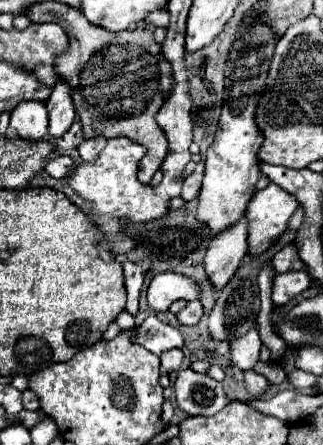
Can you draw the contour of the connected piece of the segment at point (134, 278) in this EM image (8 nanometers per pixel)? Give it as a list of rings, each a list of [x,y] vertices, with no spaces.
[[[123,261],[123,275],[125,275],[125,287],[127,287],[127,307],[125,309],[131,315],[135,315],[139,309],[139,293],[143,287],[143,273],[135,263]]]

